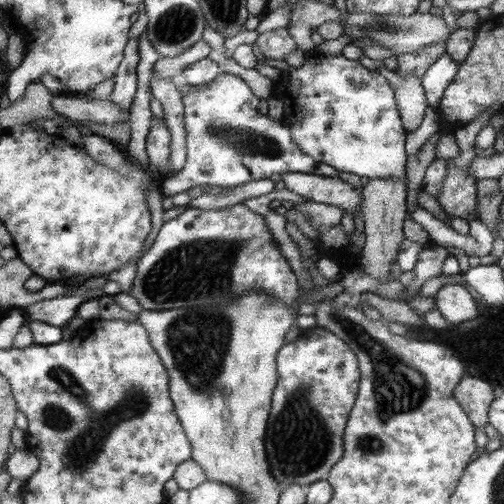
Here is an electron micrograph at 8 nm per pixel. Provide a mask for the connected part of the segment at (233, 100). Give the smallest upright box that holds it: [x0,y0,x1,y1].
[159,72,338,198]

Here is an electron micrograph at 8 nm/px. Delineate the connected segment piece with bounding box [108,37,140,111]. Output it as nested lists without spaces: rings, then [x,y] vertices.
[[[138,37],[129,39],[125,46],[125,58],[113,78],[114,88],[108,99],[122,110],[128,111],[137,94],[137,66],[140,60]]]

